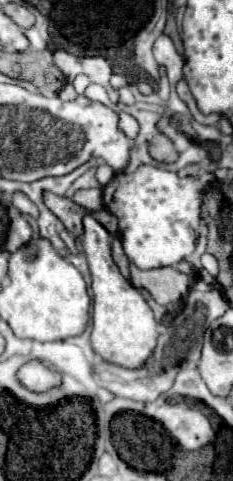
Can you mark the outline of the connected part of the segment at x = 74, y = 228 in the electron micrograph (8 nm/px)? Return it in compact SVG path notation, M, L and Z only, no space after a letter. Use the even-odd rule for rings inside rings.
M49 190L43 192L43 202L45 206L63 222L63 226L73 234L79 236L83 234L83 226L81 226L81 218L87 214L87 210L83 210L81 206L77 206L73 200L65 198L65 196L57 196Z

